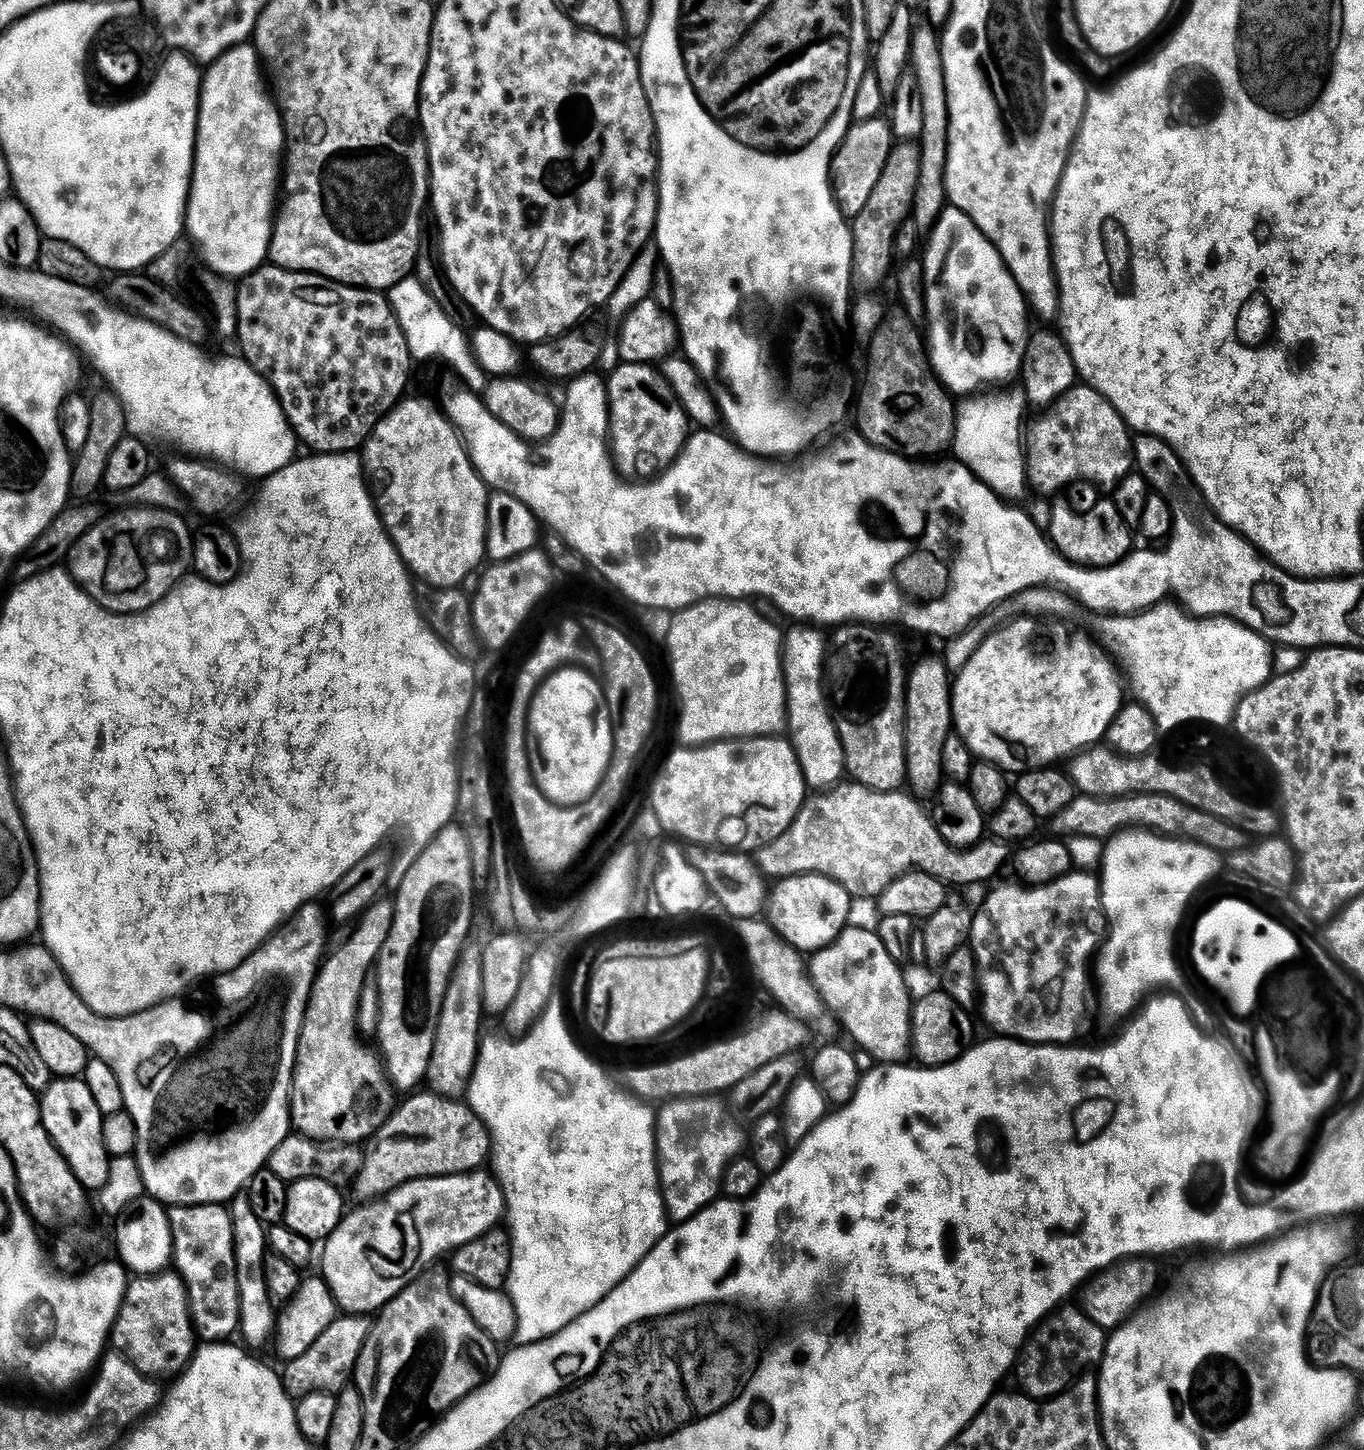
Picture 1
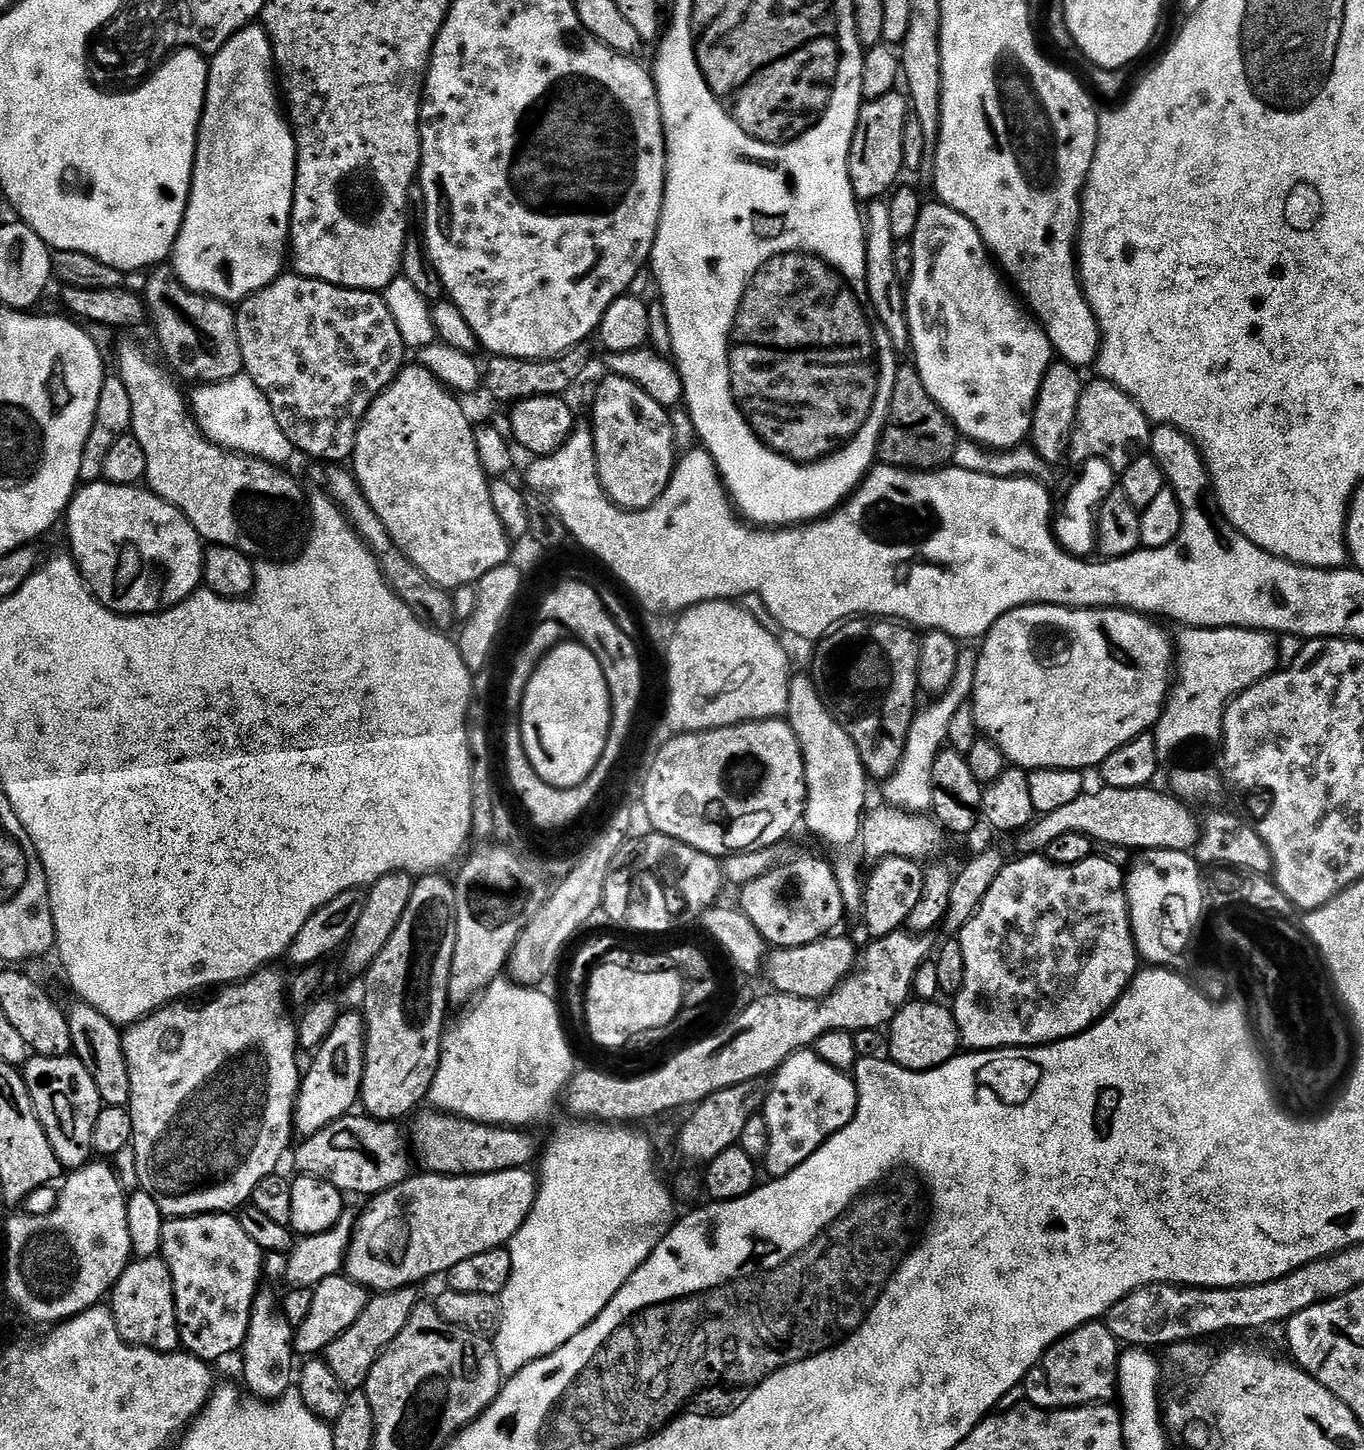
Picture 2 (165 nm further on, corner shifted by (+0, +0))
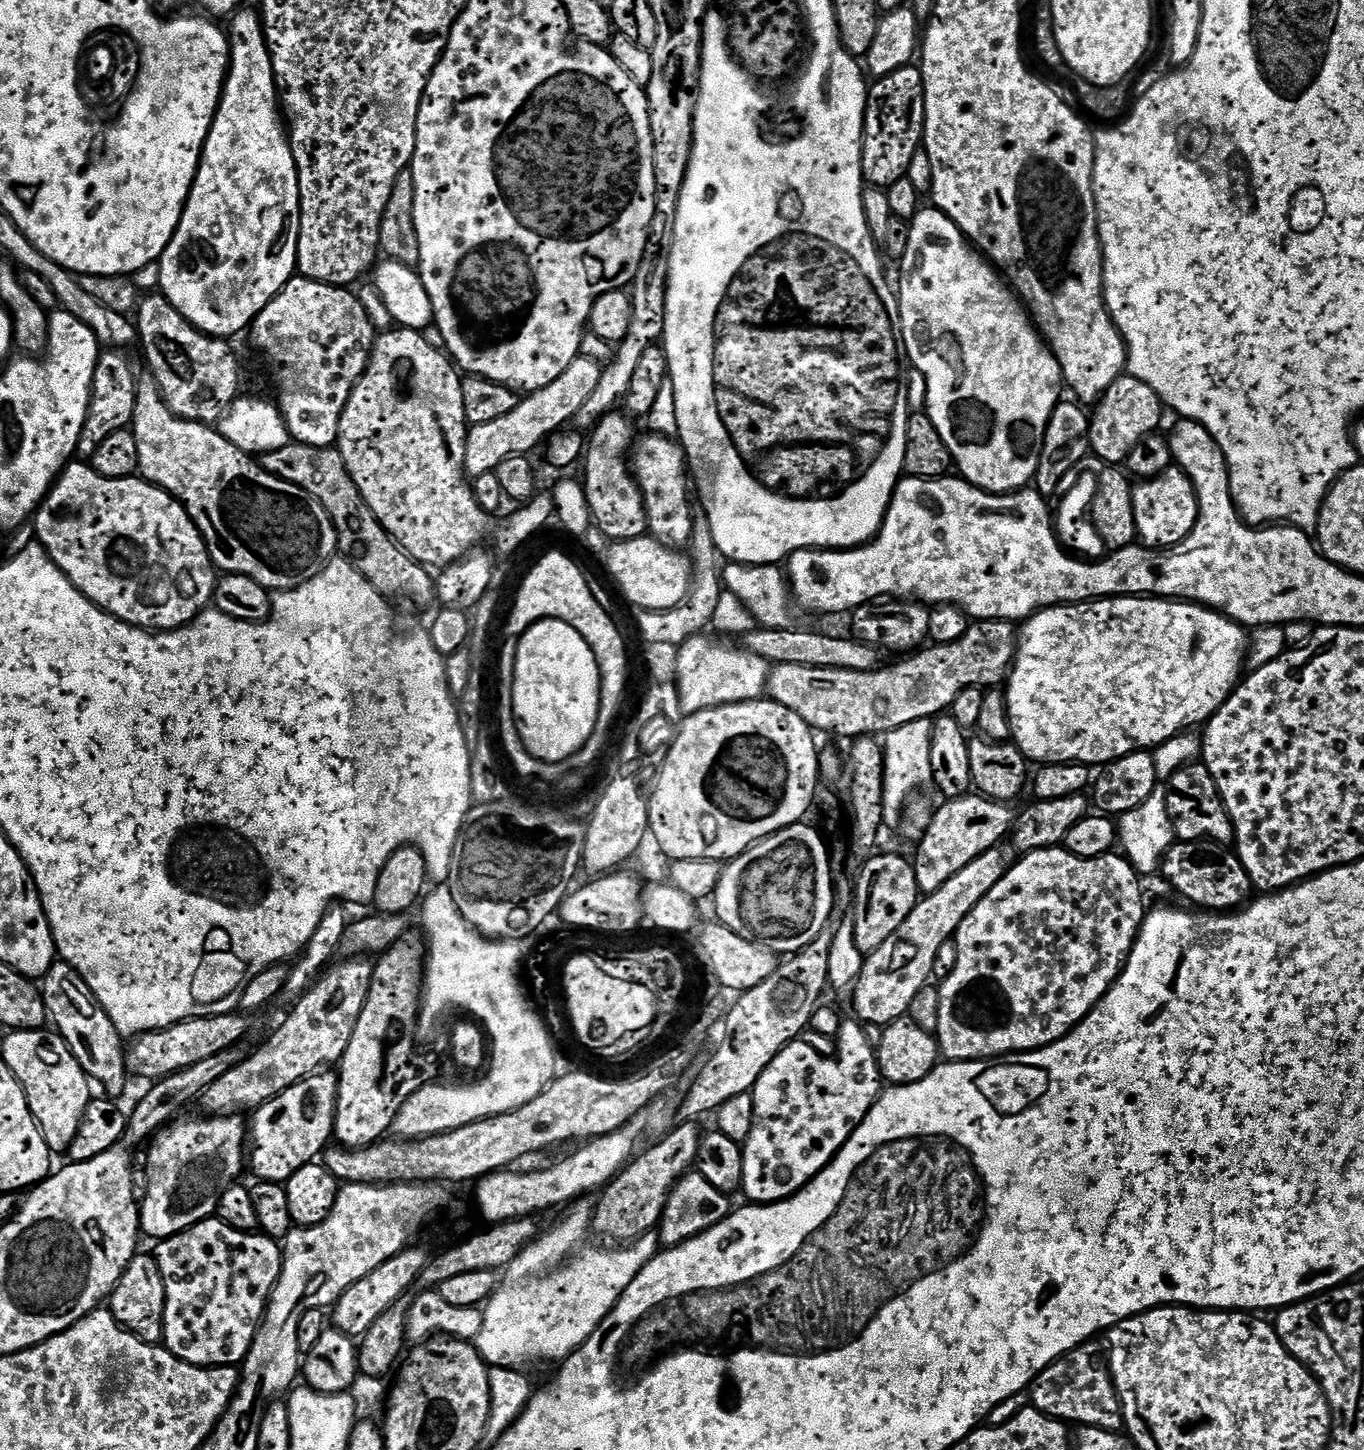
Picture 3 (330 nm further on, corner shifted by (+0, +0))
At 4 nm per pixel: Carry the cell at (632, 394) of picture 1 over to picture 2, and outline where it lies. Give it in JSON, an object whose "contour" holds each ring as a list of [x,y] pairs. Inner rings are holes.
{"contour":[[[613,374],[605,375],[604,381],[599,381],[592,404],[592,425],[590,431],[594,438],[594,450],[596,451],[596,465],[598,466],[598,478],[602,490],[613,504],[629,512],[641,512],[644,508],[654,506],[658,498],[668,488],[678,463],[678,451],[676,452],[676,432],[672,429],[672,420],[669,409],[654,400],[641,386],[624,377]]]}

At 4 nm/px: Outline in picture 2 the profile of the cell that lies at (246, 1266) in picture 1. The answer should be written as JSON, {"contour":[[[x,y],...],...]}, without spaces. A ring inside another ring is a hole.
{"contour":[[[260,1289],[251,1308],[248,1336],[241,1348],[242,1374],[248,1386],[247,1391],[255,1398],[265,1402],[280,1399],[291,1391],[294,1384],[295,1331],[286,1322],[278,1307],[278,1298],[267,1290]]]}

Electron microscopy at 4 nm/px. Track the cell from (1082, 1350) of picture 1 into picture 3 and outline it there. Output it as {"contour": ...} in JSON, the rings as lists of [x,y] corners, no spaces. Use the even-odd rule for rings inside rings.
{"contour":[[[1081,1346],[1058,1358],[1042,1374],[1036,1376],[1030,1389],[1031,1407],[1042,1414],[1062,1420],[1072,1426],[1101,1428],[1119,1432],[1124,1428],[1124,1416],[1120,1413],[1120,1399],[1112,1381],[1108,1361],[1092,1349]]]}

